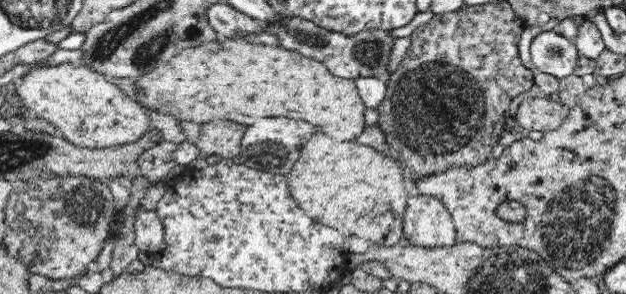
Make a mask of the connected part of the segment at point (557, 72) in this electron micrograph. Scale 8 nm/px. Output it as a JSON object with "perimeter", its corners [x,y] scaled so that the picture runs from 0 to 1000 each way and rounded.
{"perimeter":[[[859,102],[848,139],[847,184],[856,241],[880,252],[893,272],[917,252],[927,197],[917,139],[885,102]]]}

